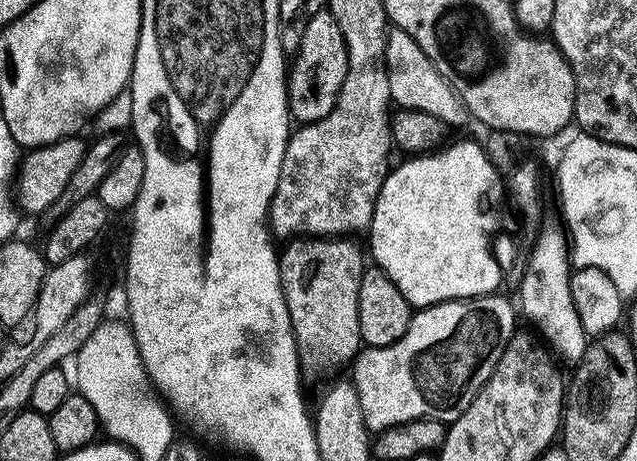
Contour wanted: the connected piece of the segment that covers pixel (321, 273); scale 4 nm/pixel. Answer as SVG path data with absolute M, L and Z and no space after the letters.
M299 237L289 240L280 251L282 288L292 317L294 340L298 342L298 358L302 360L302 369L307 376L328 370L331 363L349 364L364 347L360 333L360 305L368 255L364 247L362 252L361 245L352 240L350 237Z

